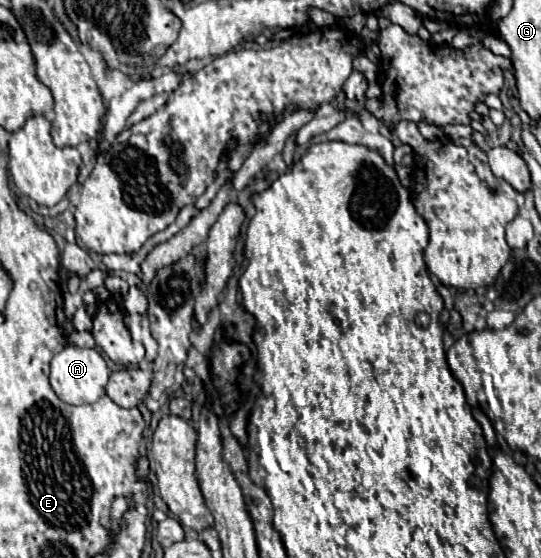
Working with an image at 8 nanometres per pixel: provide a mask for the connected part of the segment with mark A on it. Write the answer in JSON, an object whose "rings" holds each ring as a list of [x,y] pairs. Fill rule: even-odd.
{"rings":[[[67,345],[61,353],[57,353],[51,359],[49,383],[57,393],[57,397],[69,405],[95,403],[101,395],[105,395],[107,379],[109,379],[109,369],[97,349],[81,349],[75,345]]]}

